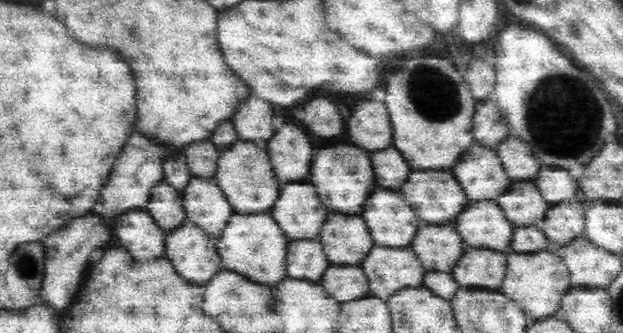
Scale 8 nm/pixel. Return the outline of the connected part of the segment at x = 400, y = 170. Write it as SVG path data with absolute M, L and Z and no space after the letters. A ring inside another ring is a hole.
M385 148L371 153L374 169L378 176L378 185L400 192L401 185L407 181L413 169L397 148Z

